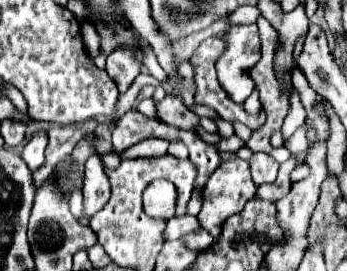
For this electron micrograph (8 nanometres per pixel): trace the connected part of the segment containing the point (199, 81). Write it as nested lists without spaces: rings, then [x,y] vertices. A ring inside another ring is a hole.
[[[211,37],[205,39],[195,53],[191,55],[191,63],[195,67],[195,85],[197,85],[197,93],[195,93],[195,101],[203,103],[211,109],[215,109],[225,121],[241,121],[243,125],[251,127],[251,129],[259,129],[265,121],[265,115],[261,111],[259,117],[251,117],[245,113],[243,105],[235,105],[227,93],[223,93],[219,81],[217,81],[217,73],[215,73],[215,61],[219,57],[219,53],[223,51],[223,41],[219,37]]]

